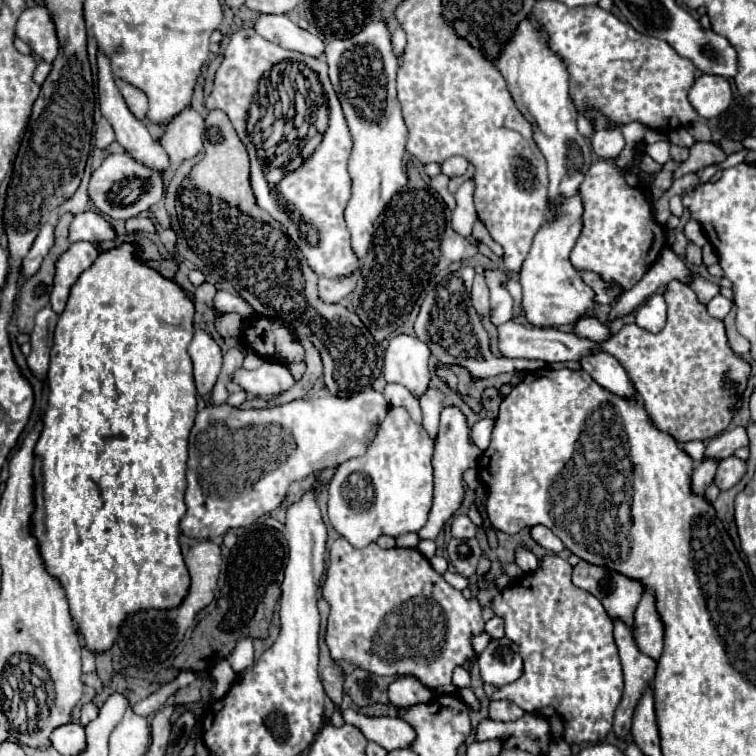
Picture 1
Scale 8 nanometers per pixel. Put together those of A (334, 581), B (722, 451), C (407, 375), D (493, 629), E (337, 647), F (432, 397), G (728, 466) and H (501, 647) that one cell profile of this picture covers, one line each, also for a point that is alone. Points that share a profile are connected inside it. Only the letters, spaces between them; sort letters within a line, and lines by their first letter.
A E
B
C
D
F
G
H

